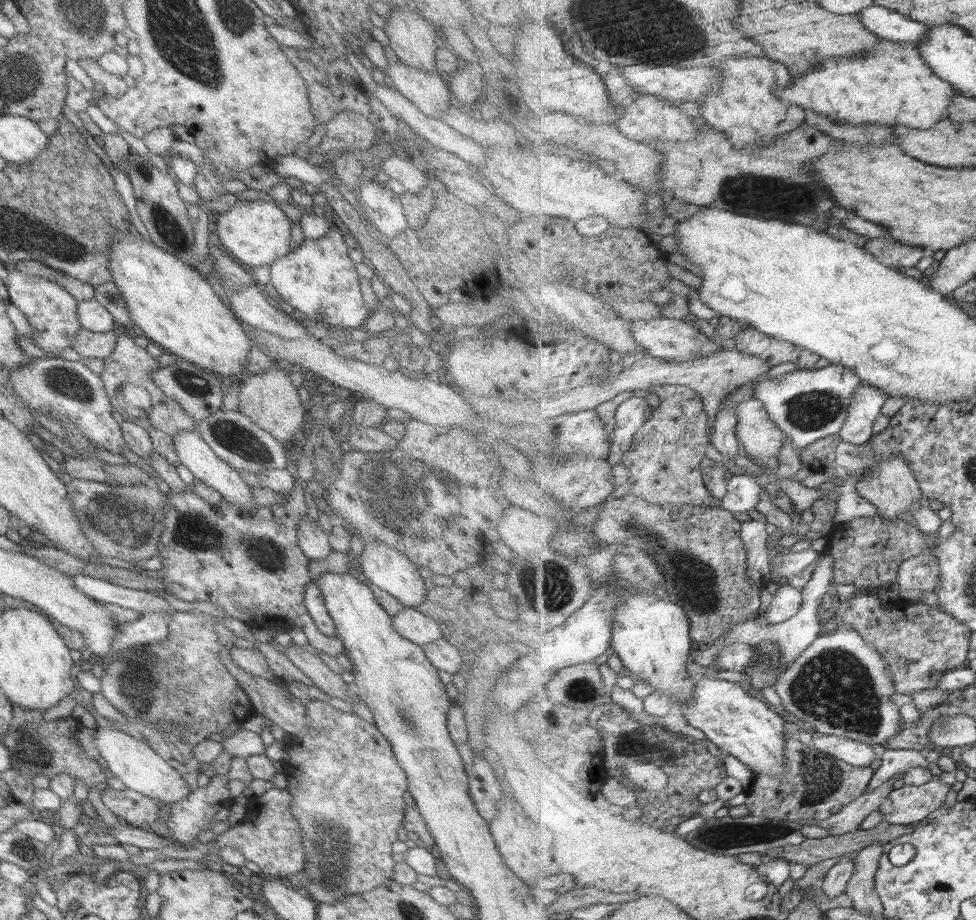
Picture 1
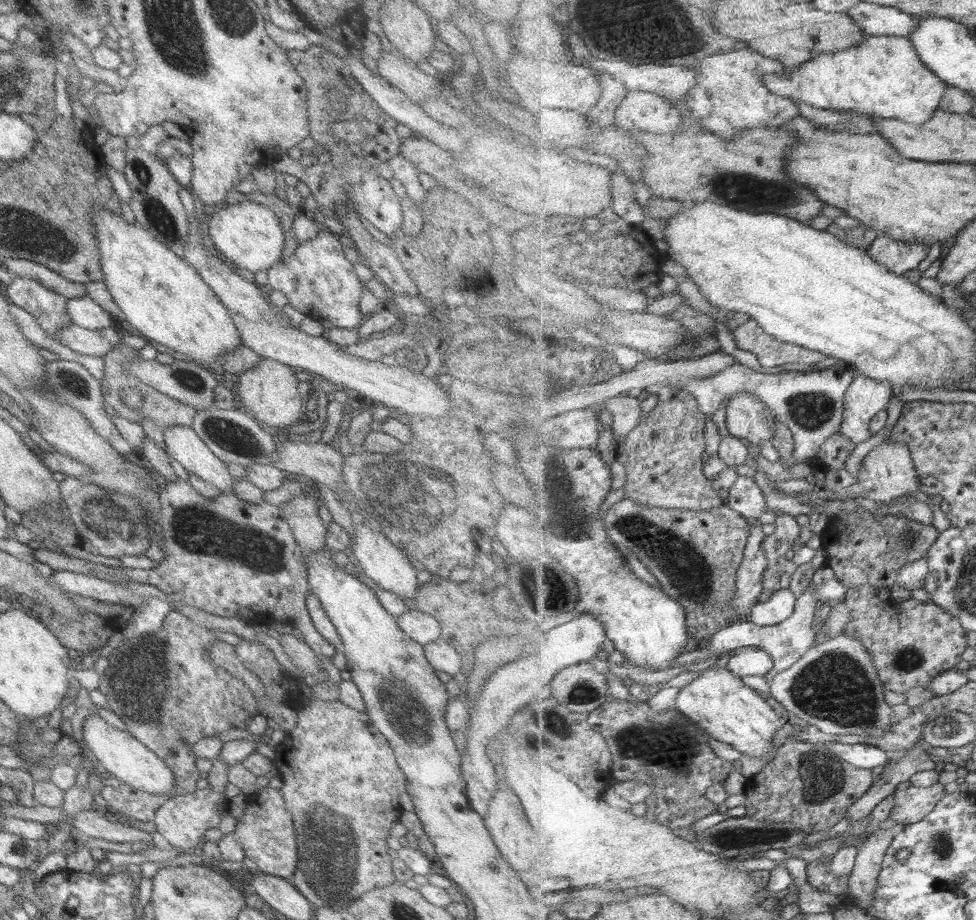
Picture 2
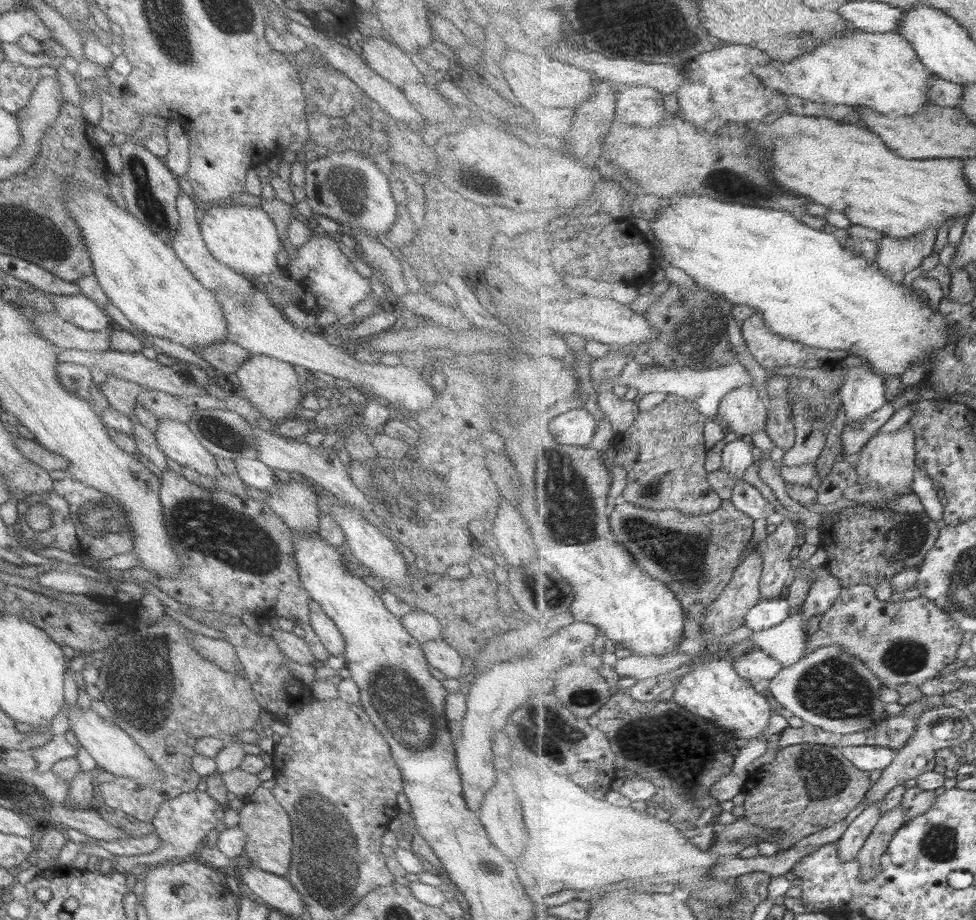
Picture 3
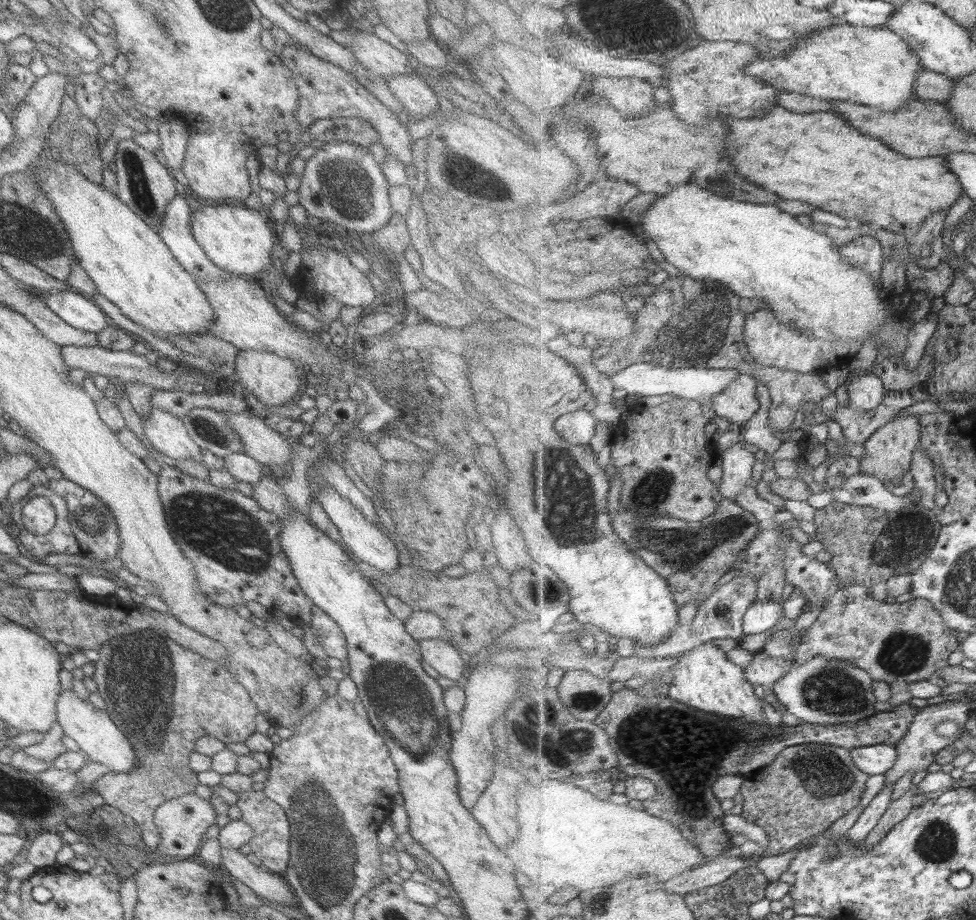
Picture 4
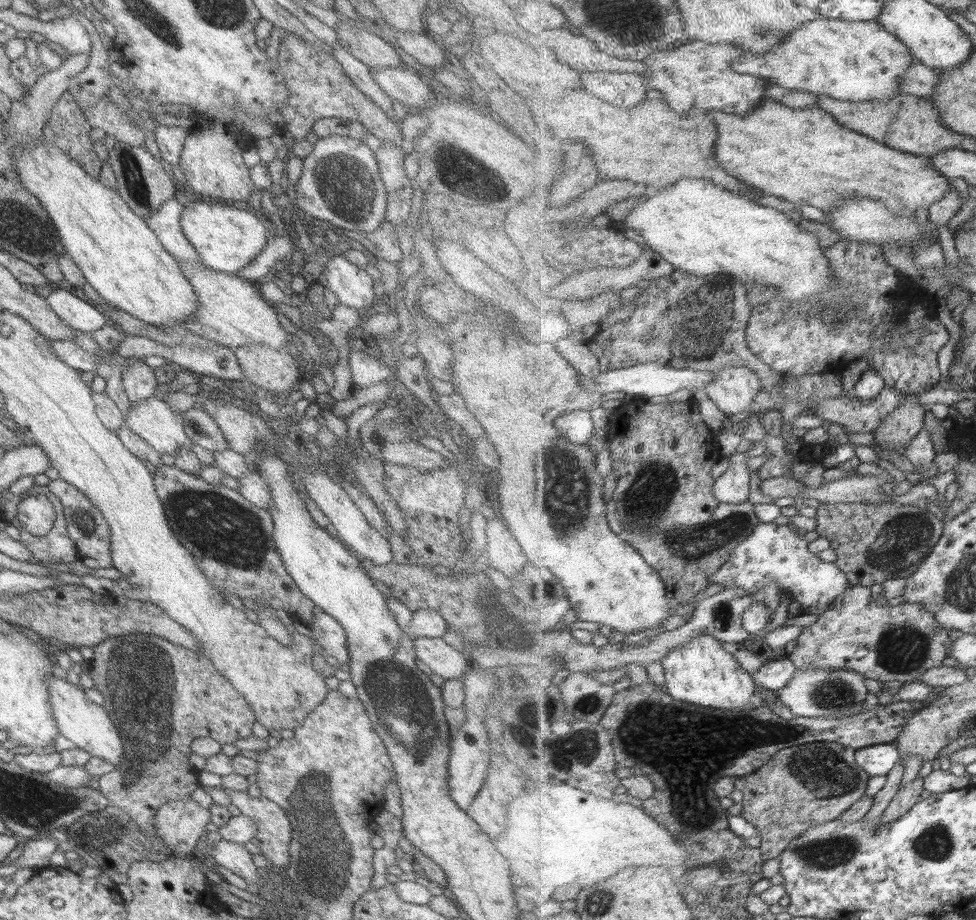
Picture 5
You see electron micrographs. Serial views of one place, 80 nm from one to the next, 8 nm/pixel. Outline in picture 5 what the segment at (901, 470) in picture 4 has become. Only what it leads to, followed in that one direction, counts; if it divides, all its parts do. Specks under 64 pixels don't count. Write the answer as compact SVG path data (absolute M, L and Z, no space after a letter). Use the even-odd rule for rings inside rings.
M909 393L906 401L888 414L883 422L876 428L874 433L874 444L883 450L892 450L899 456L906 454L906 448L919 436L925 429L925 404L919 404L918 394Z

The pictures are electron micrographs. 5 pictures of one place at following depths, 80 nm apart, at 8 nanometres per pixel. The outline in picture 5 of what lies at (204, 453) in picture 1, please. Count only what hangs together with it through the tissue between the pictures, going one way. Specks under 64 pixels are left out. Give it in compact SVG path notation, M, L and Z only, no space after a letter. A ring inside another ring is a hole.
M155 396L131 402L122 426L132 430L159 455L174 456L179 448L190 448L192 443L184 433L181 415Z

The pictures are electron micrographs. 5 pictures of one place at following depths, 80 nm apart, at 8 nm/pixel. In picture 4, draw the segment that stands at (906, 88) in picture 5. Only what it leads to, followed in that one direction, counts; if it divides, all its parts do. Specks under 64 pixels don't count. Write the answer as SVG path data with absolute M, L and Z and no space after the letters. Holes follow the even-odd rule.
M925 69L918 76L915 96L919 99L934 100L947 105L955 87L956 82L947 75L941 75Z

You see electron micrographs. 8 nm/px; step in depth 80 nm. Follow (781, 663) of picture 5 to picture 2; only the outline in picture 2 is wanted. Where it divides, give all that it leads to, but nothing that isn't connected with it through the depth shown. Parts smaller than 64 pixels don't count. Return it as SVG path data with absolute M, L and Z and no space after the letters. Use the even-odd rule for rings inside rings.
M757 647L738 648L730 652L727 667L737 676L763 676L769 678L775 673L774 658Z

